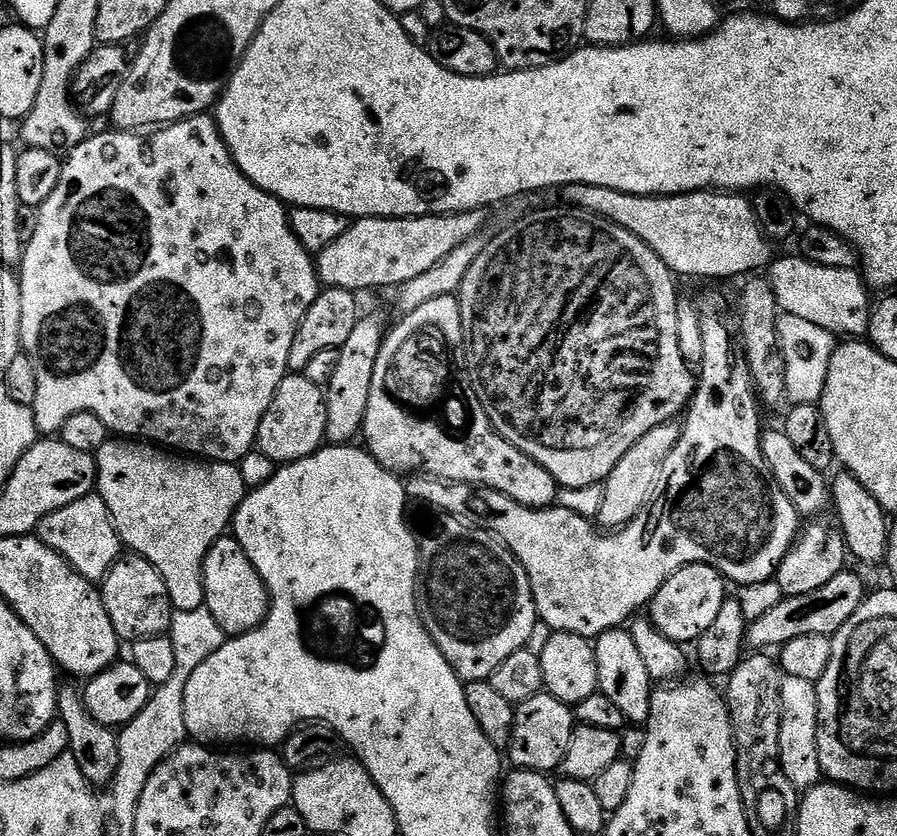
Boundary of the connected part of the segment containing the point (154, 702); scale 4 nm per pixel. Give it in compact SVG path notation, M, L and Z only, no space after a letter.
M206 607L185 612L173 611L172 624L167 630L167 635L171 636L174 642L174 674L170 674L168 681L153 691L148 705L118 732L121 741L132 740L132 756L140 760L141 777L144 778L149 776L175 748L185 743L188 736L184 705L186 682L190 682L190 674L194 674L194 670L198 670L198 666L202 666L202 662L206 662L206 658L210 658L214 650L222 647L226 639L222 626L218 626L218 618L214 618L214 614L210 614Z

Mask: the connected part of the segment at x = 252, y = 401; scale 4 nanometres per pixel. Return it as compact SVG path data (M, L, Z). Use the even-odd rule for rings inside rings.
M201 114L199 116L190 116L183 120L178 120L174 124L163 125L159 130L153 131L149 140L143 140L143 135L136 132L121 132L111 130L112 132L100 132L89 135L87 140L83 140L77 148L73 148L67 153L63 161L61 177L58 178L58 184L50 194L47 201L41 204L36 213L38 226L34 230L34 238L26 242L24 249L24 261L18 265L18 275L20 278L20 293L22 294L22 322L20 323L20 347L23 355L30 358L34 366L34 374L38 374L38 398L34 398L32 403L32 413L36 423L37 433L56 434L74 414L89 412L98 414L102 422L106 422L109 433L115 434L120 438L139 438L144 442L151 442L157 446L163 446L168 450L175 450L180 454L187 454L192 458L203 458L209 462L218 464L236 464L247 452L253 451L257 447L256 435L258 426L270 410L270 402L274 402L274 394L278 386L283 382L284 377L289 375L288 363L290 362L290 346L294 342L294 334L298 334L298 326L302 326L302 318L306 318L306 310L314 306L318 294L322 291L320 276L316 273L313 253L307 252L298 242L298 238L292 232L292 222L289 209L277 196L271 196L266 190L254 186L242 170L234 162L222 134L216 129L216 121L211 115Z

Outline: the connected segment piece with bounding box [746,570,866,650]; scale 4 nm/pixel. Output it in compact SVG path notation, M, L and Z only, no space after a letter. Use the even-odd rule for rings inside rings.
M845 570L834 574L826 586L813 590L810 594L785 596L774 606L774 610L766 610L757 620L751 621L748 626L746 644L752 650L779 650L786 642L794 642L794 638L803 638L810 634L822 634L829 638L836 635L846 622L850 622L854 610L863 602L866 595L864 580L856 572Z

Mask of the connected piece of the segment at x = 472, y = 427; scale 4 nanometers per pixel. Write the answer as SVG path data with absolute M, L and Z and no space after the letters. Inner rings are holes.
M456 296L434 298L434 302L418 306L418 310L407 313L403 319L393 332L391 329L385 335L378 354L378 366L374 366L374 382L370 382L370 402L366 406L362 429L366 451L390 472L427 474L449 484L480 484L483 488L506 494L527 508L553 507L558 485L550 470L538 466L534 458L522 454L518 446L499 436L478 398L462 355L466 341L459 299Z

